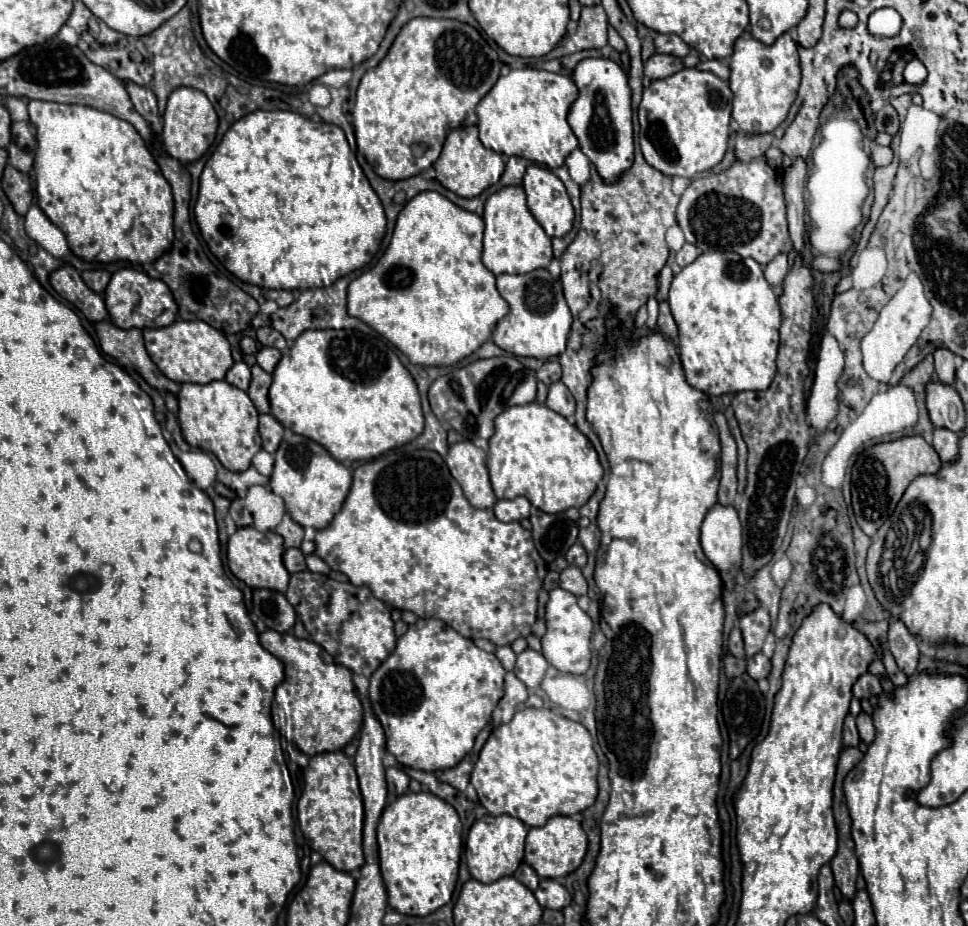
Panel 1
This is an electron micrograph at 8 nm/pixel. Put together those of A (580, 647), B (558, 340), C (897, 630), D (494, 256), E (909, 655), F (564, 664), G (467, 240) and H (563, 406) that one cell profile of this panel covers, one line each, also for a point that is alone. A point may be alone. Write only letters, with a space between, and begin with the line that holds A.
A F
B
C E
D
G
H

